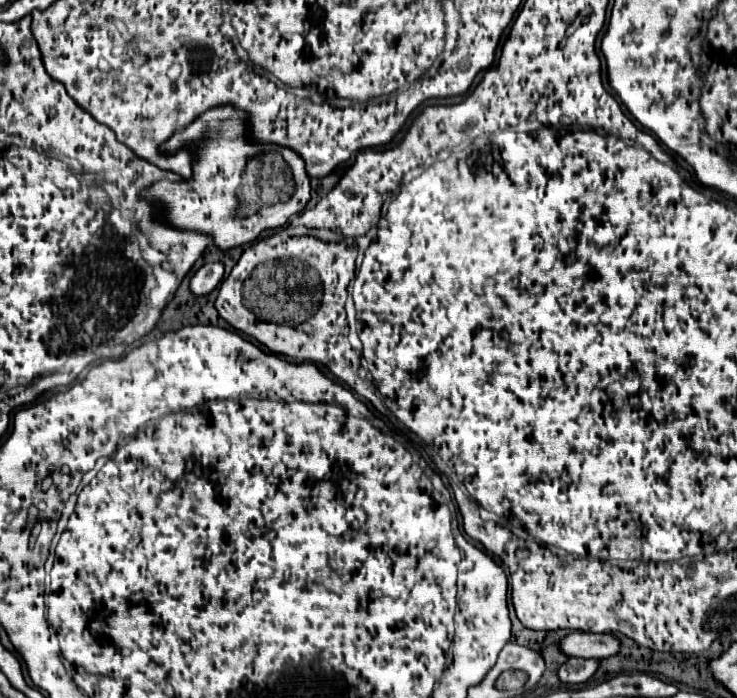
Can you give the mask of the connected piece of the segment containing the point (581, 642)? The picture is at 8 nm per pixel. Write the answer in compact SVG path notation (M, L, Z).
M573 631L559 641L559 651L567 657L603 659L603 657L611 657L619 651L619 641L609 633L595 635L595 633Z

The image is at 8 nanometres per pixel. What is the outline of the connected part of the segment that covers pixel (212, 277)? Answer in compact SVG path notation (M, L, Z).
M207 263L191 277L189 291L195 297L209 295L221 283L221 277L223 277L223 265L221 263Z

